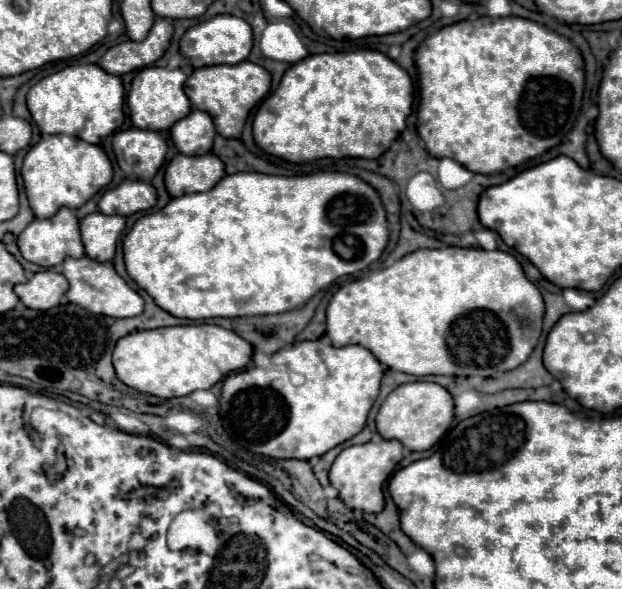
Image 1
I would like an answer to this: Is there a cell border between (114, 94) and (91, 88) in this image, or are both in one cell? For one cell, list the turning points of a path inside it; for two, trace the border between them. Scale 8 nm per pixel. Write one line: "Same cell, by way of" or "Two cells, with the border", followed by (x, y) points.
Same cell, by way of (111, 99), (103, 92)

